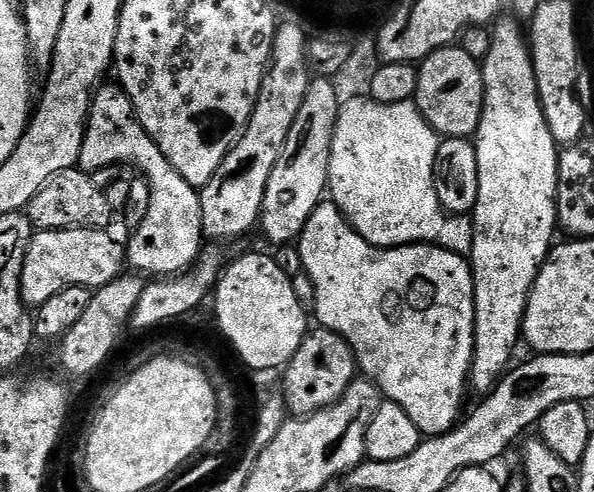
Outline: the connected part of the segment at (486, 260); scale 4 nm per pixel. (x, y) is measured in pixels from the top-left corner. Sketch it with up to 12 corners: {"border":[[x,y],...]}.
{"border":[[516,20],[480,62],[472,392],[505,376],[557,224]]}

